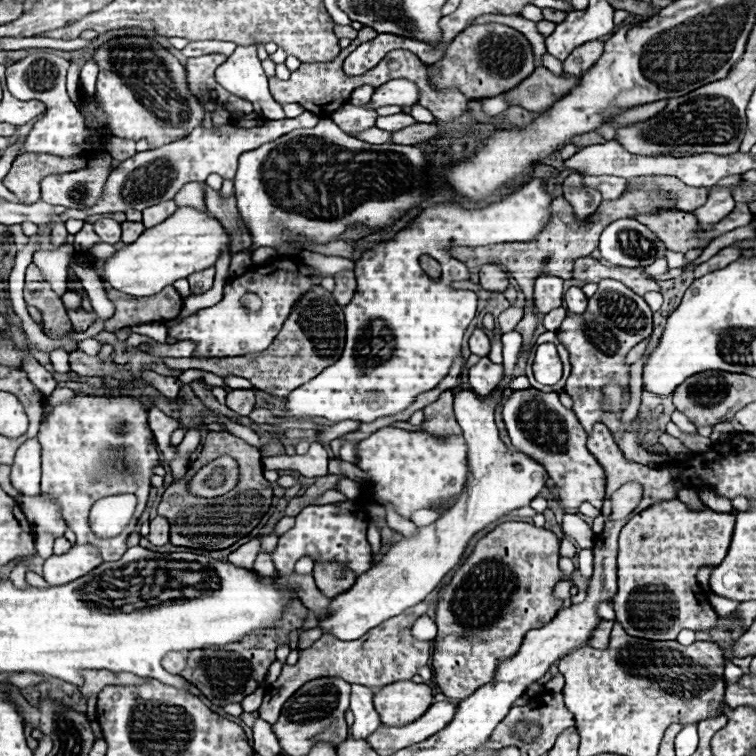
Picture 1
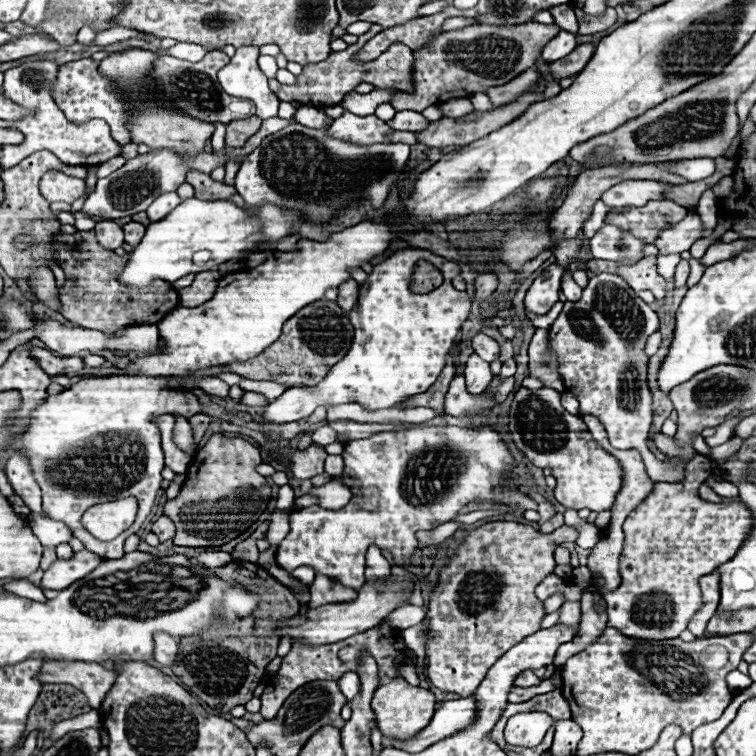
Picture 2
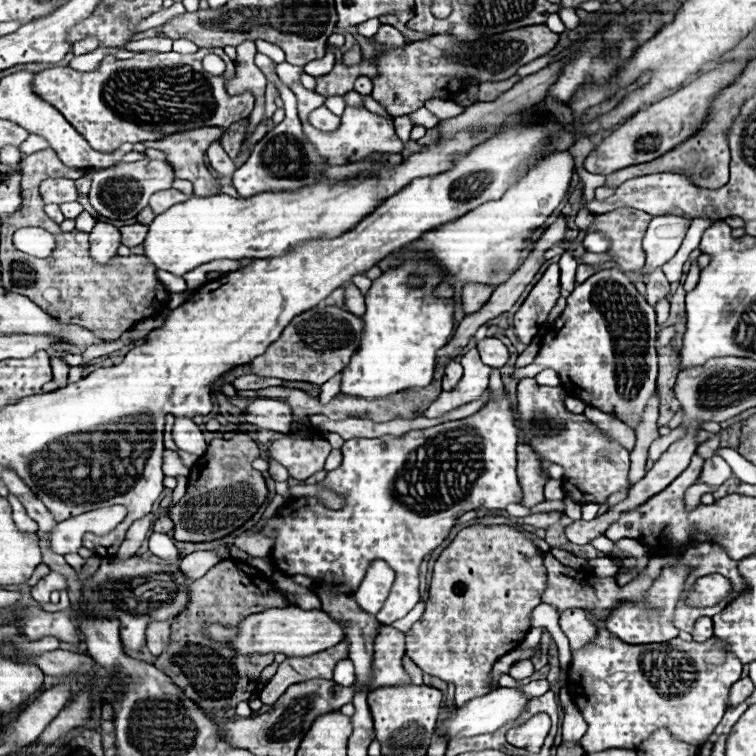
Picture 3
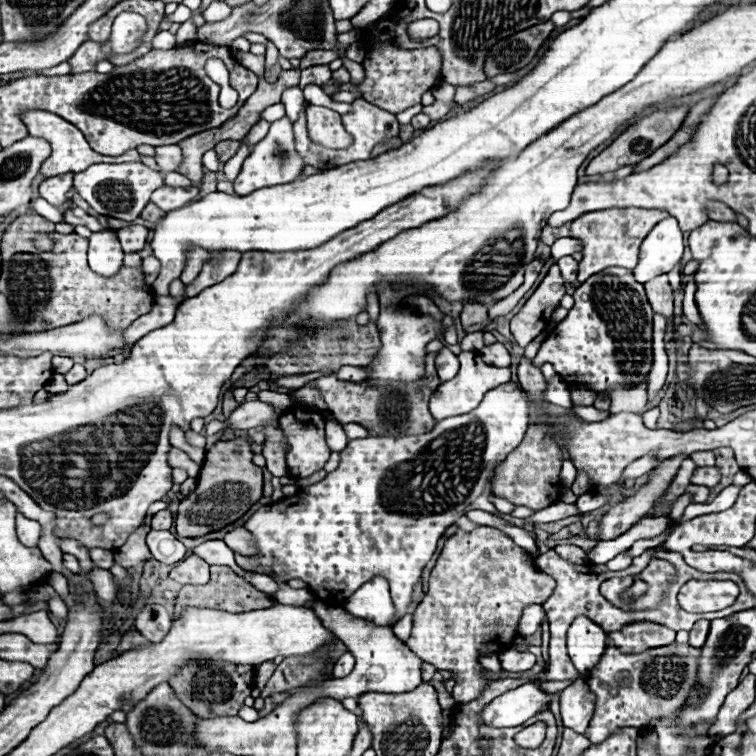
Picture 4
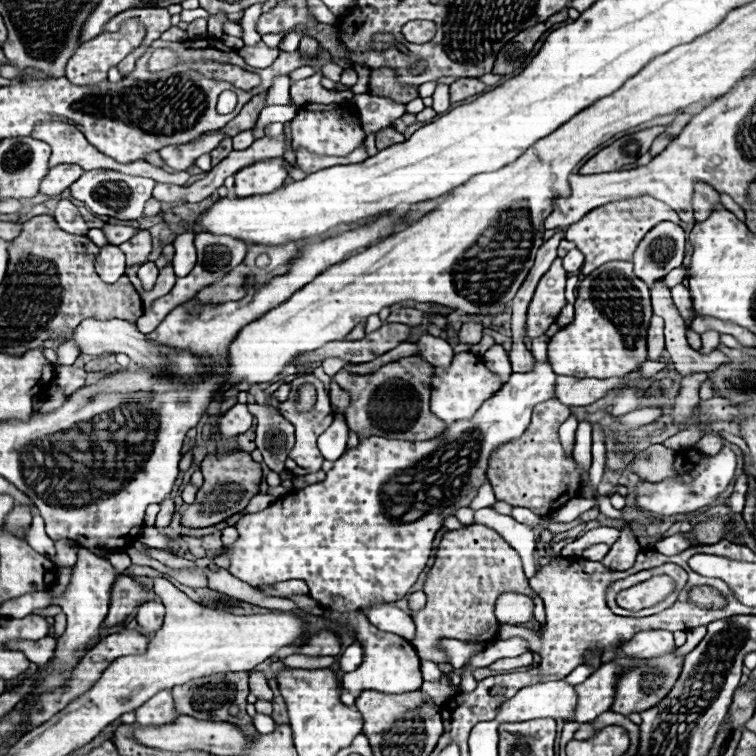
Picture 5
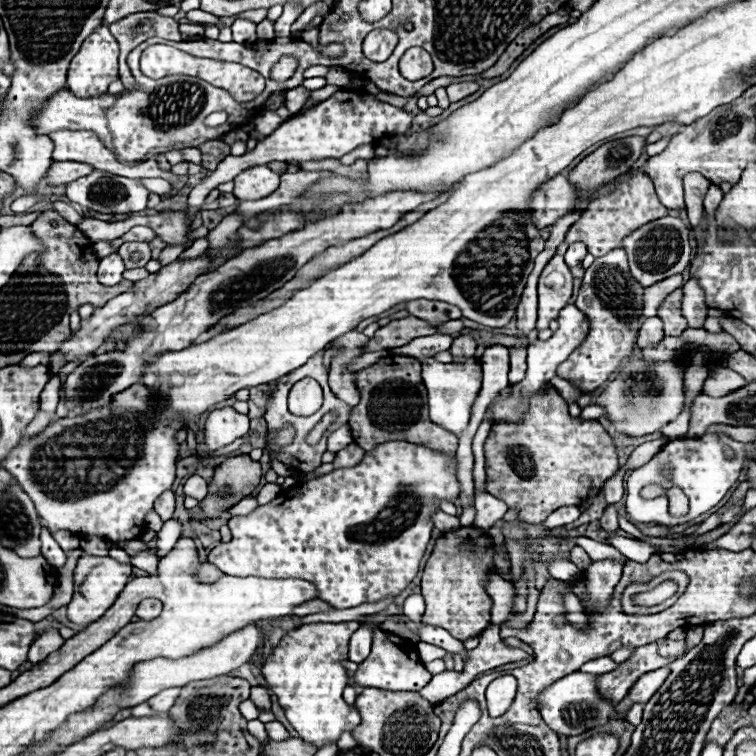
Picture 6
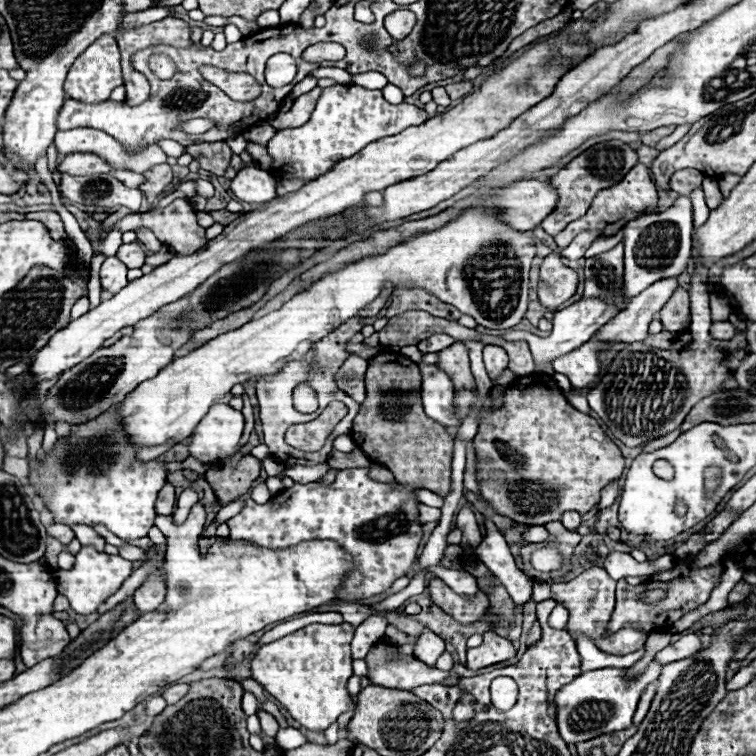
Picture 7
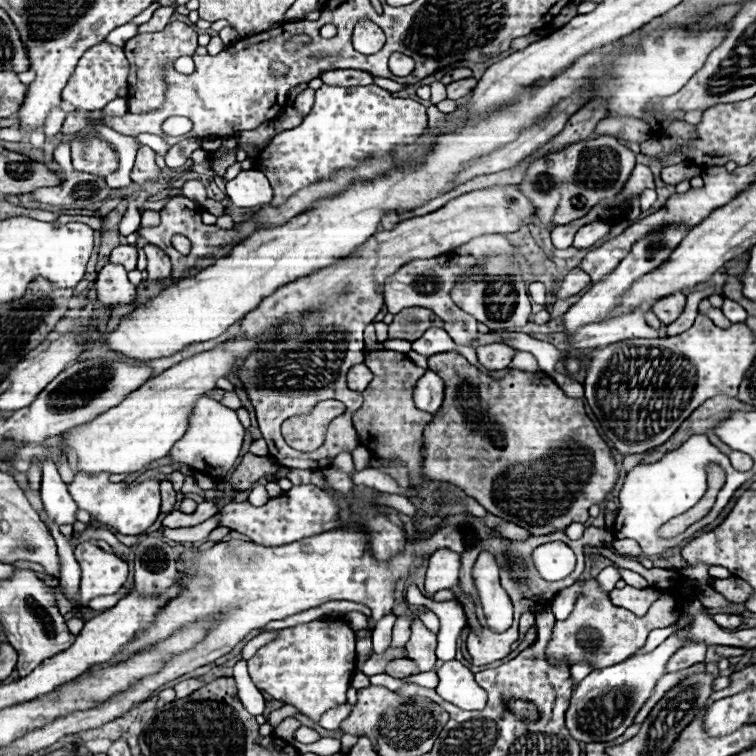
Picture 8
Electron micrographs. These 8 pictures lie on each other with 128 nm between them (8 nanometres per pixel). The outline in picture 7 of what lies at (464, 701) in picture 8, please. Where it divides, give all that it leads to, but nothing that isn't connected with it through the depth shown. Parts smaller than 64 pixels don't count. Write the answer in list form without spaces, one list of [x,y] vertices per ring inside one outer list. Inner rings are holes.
[[[376,644],[368,656],[368,678],[372,684],[384,686],[384,688],[396,688],[396,690],[414,690],[416,686],[424,684],[440,684],[448,676],[458,676],[456,670],[438,670],[428,668],[420,660],[414,660],[414,656],[408,656],[404,660],[390,660],[390,656],[396,654],[394,644]]]

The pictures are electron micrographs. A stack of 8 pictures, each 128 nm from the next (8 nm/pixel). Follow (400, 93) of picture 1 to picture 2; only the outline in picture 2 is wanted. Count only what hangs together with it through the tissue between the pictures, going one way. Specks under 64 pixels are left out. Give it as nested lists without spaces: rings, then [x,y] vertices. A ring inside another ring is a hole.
[[[374,90],[370,94],[358,94],[358,92],[348,92],[344,96],[344,100],[340,102],[344,106],[344,110],[354,112],[358,116],[370,116],[374,114],[378,104],[384,104],[390,100],[390,92],[388,90]]]

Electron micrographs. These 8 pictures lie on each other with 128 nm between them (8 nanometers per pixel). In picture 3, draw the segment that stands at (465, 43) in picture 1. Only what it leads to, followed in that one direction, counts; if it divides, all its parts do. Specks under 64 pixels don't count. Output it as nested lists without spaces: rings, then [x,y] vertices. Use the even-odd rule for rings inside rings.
[[[546,24],[530,26],[530,28],[518,28],[510,32],[502,32],[498,36],[492,36],[480,44],[480,40],[462,44],[456,42],[450,34],[438,34],[430,40],[420,40],[406,44],[402,48],[384,48],[378,42],[370,42],[370,38],[360,36],[357,27],[343,29],[353,34],[362,48],[362,56],[366,60],[376,62],[378,74],[372,80],[374,90],[372,98],[390,114],[390,116],[402,116],[418,110],[424,106],[428,98],[442,98],[452,100],[462,90],[462,76],[464,78],[478,78],[478,82],[498,82],[506,80],[516,74],[516,70],[544,54],[548,54],[556,42],[558,34],[552,32]]]

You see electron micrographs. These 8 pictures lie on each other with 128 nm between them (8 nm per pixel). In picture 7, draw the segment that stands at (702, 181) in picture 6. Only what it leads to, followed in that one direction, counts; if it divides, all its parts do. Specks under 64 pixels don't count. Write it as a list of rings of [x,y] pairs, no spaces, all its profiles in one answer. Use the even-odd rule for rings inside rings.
[[[694,168],[676,170],[674,176],[670,176],[670,188],[678,194],[690,194],[696,186],[700,186],[704,180],[704,174]]]

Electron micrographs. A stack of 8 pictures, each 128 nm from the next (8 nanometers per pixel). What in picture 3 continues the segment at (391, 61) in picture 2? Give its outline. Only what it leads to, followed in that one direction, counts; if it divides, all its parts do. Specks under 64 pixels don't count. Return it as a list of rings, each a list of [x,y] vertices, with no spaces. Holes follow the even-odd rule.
[[[382,24],[380,30],[378,30],[378,34],[374,36],[374,40],[380,42],[380,44],[384,44],[384,46],[388,46],[388,48],[400,48],[400,46],[406,44],[404,36],[394,26],[390,26],[390,24]],[[362,60],[360,64],[356,66],[344,66],[342,62],[334,64],[332,72],[326,74],[326,76],[318,76],[316,78],[316,92],[322,94],[322,96],[342,96],[346,92],[350,92],[354,88],[354,80],[360,76],[370,76],[374,78],[376,76],[376,68],[374,68],[374,62],[366,62]]]

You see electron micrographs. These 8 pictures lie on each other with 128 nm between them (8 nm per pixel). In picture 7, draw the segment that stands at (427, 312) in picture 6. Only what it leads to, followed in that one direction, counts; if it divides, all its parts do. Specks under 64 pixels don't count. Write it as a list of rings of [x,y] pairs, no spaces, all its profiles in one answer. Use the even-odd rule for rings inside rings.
[[[396,288],[392,292],[392,302],[386,308],[386,318],[392,318],[406,310],[424,310],[438,318],[446,318],[446,320],[454,320],[454,322],[462,316],[454,306],[434,298],[434,294],[430,294],[422,288]]]

